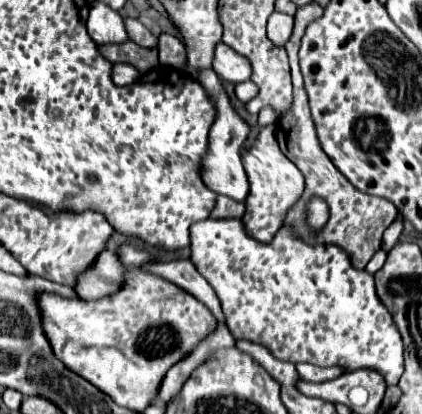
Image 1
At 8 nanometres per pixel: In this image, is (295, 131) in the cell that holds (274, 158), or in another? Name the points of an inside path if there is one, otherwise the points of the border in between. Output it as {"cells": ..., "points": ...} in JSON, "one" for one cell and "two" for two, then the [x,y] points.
{"cells":"two","points":[[275,125],[275,134],[282,153],[300,169],[305,177],[304,194],[298,200],[298,203],[287,213],[282,224],[283,227]]}

